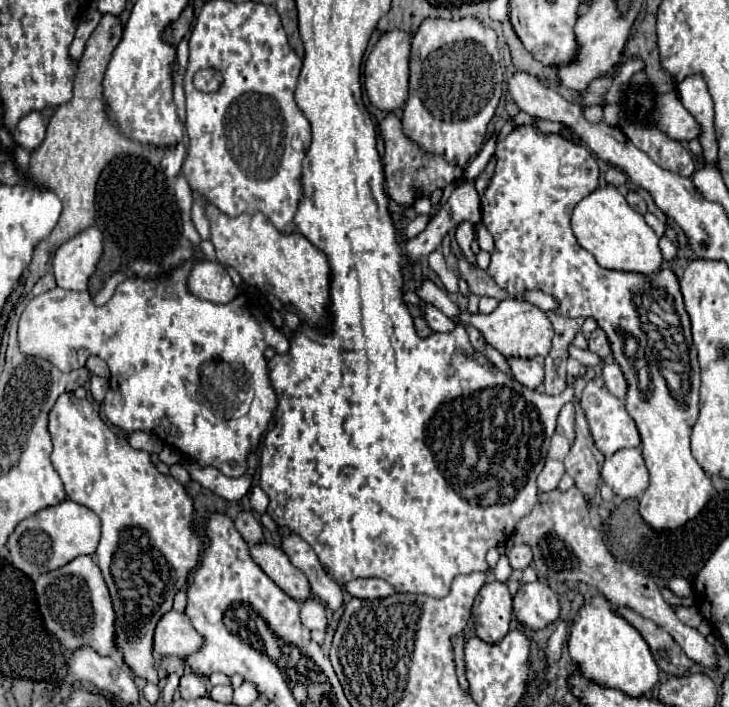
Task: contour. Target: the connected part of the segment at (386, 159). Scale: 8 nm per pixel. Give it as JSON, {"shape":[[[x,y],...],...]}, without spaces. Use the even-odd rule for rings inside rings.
{"shape":[[[391,112],[387,114],[381,124],[379,124],[379,132],[385,140],[385,156],[383,156],[383,170],[385,170],[385,186],[387,186],[387,194],[401,206],[411,206],[415,202],[415,198],[427,198],[433,190],[437,188],[445,188],[447,184],[451,184],[455,178],[459,178],[463,174],[461,168],[449,164],[447,160],[443,160],[441,156],[433,156],[423,152],[417,144],[413,144],[401,128],[401,120]]]}

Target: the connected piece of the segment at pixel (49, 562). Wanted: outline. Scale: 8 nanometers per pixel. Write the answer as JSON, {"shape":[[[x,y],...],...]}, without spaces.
{"shape":[[[63,500],[57,506],[49,506],[39,510],[37,514],[25,518],[15,526],[7,540],[7,548],[11,554],[11,564],[25,572],[27,576],[41,576],[45,572],[57,570],[83,554],[95,554],[99,542],[101,522],[93,510],[73,500]]]}

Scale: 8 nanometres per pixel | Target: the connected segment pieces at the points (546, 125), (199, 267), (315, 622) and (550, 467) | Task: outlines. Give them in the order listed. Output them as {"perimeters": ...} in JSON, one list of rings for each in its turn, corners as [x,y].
{"perimeters":[[[[540,119],[536,120],[533,123],[533,126],[539,128],[541,132],[545,132],[545,133],[558,133],[565,128],[565,126],[562,123],[556,123],[556,122],[540,120]]],[[[203,260],[195,264],[187,278],[187,290],[201,298],[215,304],[227,304],[237,296],[237,286],[225,272],[219,262]]],[[[311,598],[301,604],[300,619],[309,630],[325,630],[327,626],[326,609],[317,598]]],[[[547,460],[539,478],[537,478],[537,486],[541,492],[549,492],[549,490],[555,490],[559,480],[563,478],[565,474],[565,468],[563,468],[563,462],[561,460]]]]}

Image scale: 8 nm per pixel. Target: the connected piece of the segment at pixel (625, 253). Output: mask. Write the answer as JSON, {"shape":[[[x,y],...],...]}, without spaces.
{"shape":[[[615,186],[597,188],[587,198],[583,198],[573,210],[571,226],[577,242],[589,250],[595,256],[597,264],[603,268],[651,274],[663,262],[659,236],[645,222],[645,218],[627,204],[625,196],[621,196]]]}

